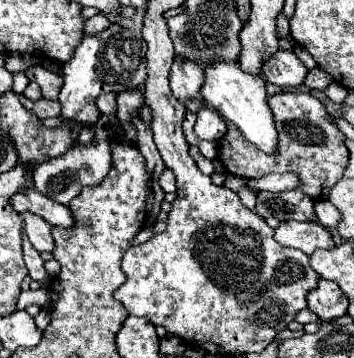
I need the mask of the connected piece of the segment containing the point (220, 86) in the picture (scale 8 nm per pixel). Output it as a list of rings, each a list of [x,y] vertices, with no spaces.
[[[214,62],[204,68],[206,80],[200,88],[202,98],[208,106],[214,106],[226,120],[236,124],[244,138],[258,146],[266,154],[276,152],[276,126],[272,122],[272,112],[268,110],[268,94],[266,94],[266,82],[256,76],[242,72],[240,62]]]

